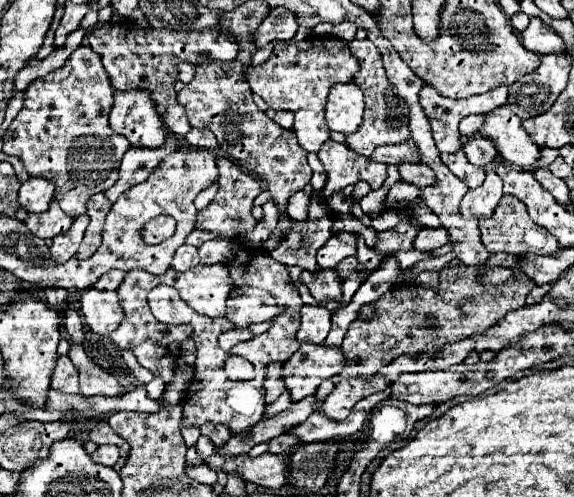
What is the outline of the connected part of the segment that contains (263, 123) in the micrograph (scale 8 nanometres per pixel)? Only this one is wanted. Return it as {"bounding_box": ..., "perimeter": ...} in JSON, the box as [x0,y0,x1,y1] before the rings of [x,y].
{"bounding_box":[178,36,312,250],"perimeter":[[[244,36],[244,44],[238,44],[240,52],[232,62],[204,56],[204,62],[196,66],[196,76],[178,92],[178,102],[186,108],[188,120],[194,128],[210,128],[228,158],[236,160],[236,164],[240,164],[246,172],[260,176],[266,188],[270,186],[268,190],[282,212],[276,230],[264,242],[266,250],[274,250],[274,242],[286,236],[286,218],[290,218],[286,214],[286,202],[296,190],[302,190],[310,182],[312,170],[306,162],[306,150],[300,148],[294,132],[278,126],[254,104],[252,90],[246,82],[246,70],[254,50],[254,46],[248,46],[248,42],[252,40]]]}

